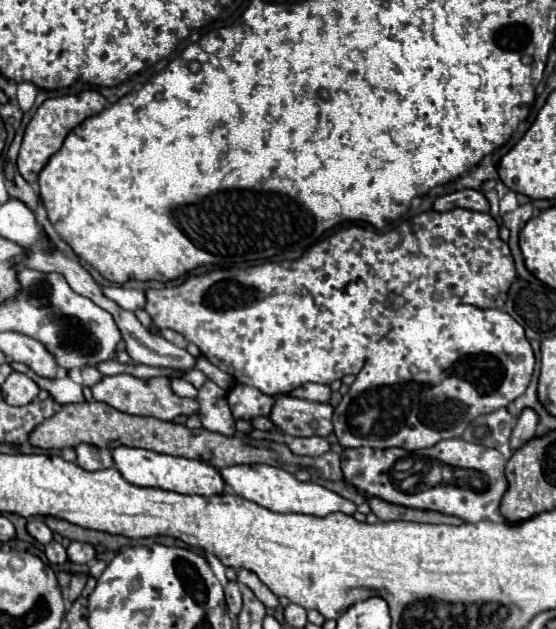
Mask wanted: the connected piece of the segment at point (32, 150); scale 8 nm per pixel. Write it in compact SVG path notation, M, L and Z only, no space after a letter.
M82 91L80 95L66 95L66 97L56 97L56 99L48 99L44 101L36 115L30 119L26 133L24 133L24 141L20 147L20 155L18 155L18 171L20 175L32 185L38 181L38 173L46 167L46 163L50 161L50 157L54 153L60 151L66 135L78 127L82 121L86 121L92 115L98 115L102 109L106 107L106 99L98 93L98 91Z

